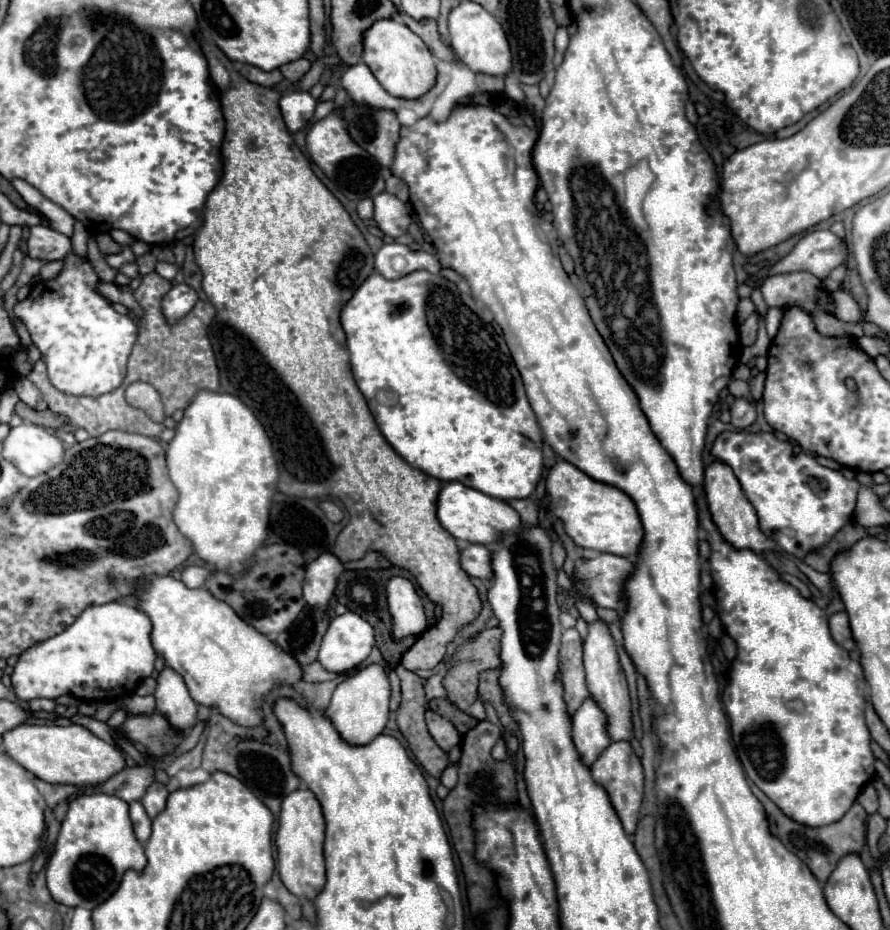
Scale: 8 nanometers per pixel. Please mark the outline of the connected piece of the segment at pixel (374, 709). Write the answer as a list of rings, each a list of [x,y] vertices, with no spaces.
[[[370,664],[366,668],[360,668],[352,676],[348,676],[344,682],[340,682],[332,694],[330,706],[326,708],[326,716],[332,720],[338,734],[350,742],[350,744],[368,744],[378,734],[382,734],[386,722],[388,722],[388,702],[390,702],[390,680],[388,672],[380,664]]]

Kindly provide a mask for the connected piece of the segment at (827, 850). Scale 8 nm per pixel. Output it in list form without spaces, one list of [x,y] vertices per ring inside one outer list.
[[[750,782],[750,788],[752,792],[756,794],[756,798],[764,804],[766,808],[766,814],[768,814],[768,822],[770,822],[770,830],[776,838],[782,840],[782,844],[786,844],[786,848],[790,852],[794,852],[798,858],[802,858],[806,862],[806,866],[814,872],[814,876],[824,884],[830,876],[830,872],[836,868],[836,858],[840,860],[842,856],[850,854],[850,852],[860,852],[864,842],[866,842],[866,810],[854,802],[852,808],[842,816],[842,820],[838,822],[832,822],[828,826],[820,826],[820,828],[810,828],[810,826],[802,826],[798,822],[794,822],[792,818],[788,818],[758,786],[754,786]]]

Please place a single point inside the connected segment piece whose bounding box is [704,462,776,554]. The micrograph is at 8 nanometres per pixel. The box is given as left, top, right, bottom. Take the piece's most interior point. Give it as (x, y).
(734, 516)

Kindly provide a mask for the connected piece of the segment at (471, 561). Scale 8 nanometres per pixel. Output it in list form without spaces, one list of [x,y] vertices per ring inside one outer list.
[[[468,544],[460,550],[460,566],[472,578],[490,578],[490,548],[484,544]]]

